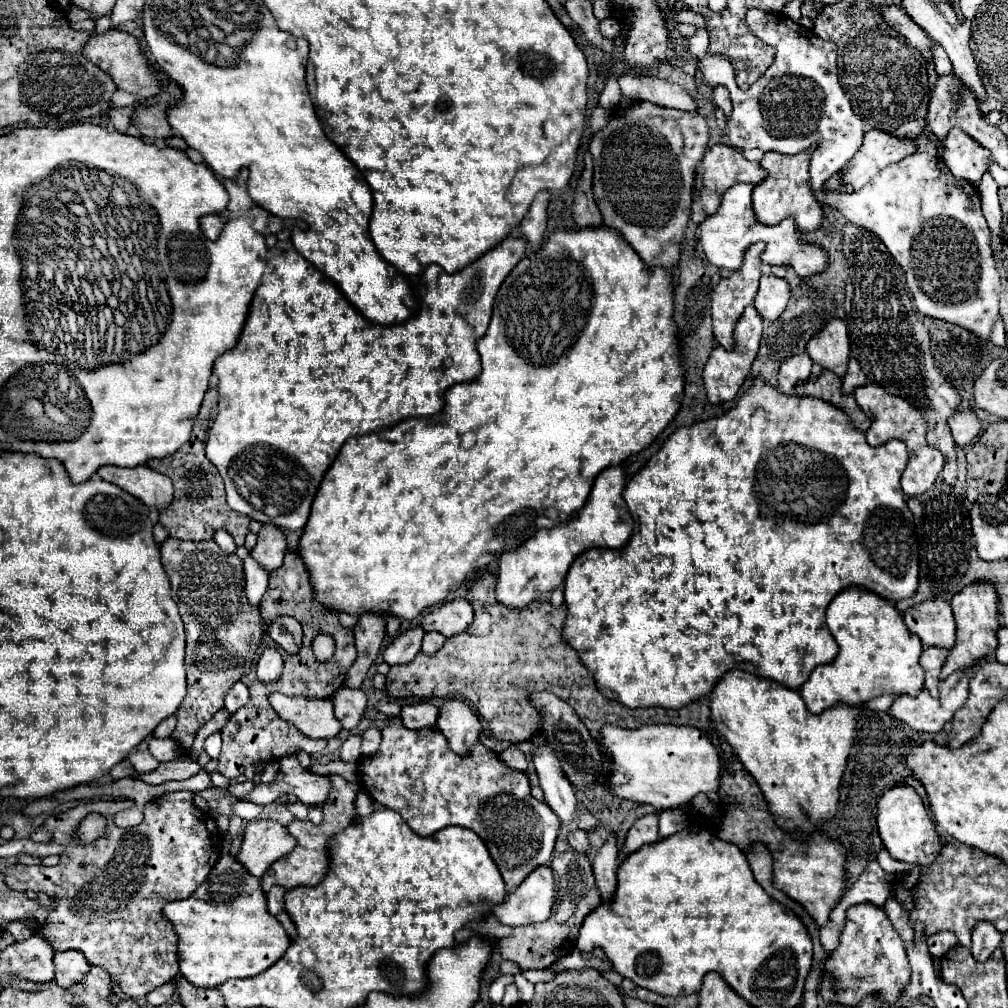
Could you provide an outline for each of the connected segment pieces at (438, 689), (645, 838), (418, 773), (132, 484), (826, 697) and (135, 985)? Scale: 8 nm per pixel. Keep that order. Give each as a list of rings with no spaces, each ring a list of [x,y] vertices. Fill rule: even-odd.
[[[494,574],[480,576],[464,596],[474,608],[474,620],[468,624],[468,630],[448,638],[436,654],[418,652],[410,664],[392,666],[386,676],[386,692],[394,698],[448,698],[452,692],[456,692],[456,696],[462,696],[464,702],[476,708],[476,712],[490,726],[494,738],[510,744],[530,740],[532,734],[540,730],[540,716],[536,716],[536,710],[528,704],[528,694],[540,690],[558,694],[572,704],[592,738],[598,738],[600,726],[608,722],[622,728],[640,728],[646,724],[664,722],[664,718],[670,718],[666,722],[672,724],[696,726],[704,732],[710,730],[710,708],[702,702],[692,702],[680,710],[630,710],[618,702],[606,700],[596,690],[594,678],[580,662],[578,654],[562,640],[566,608],[554,608],[548,600],[536,600],[524,610],[512,610],[496,600],[494,588]]]
[[[650,814],[650,816],[644,816],[634,822],[634,826],[630,828],[630,832],[626,836],[622,852],[632,854],[638,848],[642,848],[644,844],[652,844],[656,840],[658,840],[658,816]]]
[[[394,722],[382,730],[382,742],[376,754],[358,760],[358,772],[360,782],[370,798],[384,808],[396,810],[412,828],[412,832],[430,836],[446,826],[462,826],[474,830],[488,846],[488,852],[500,868],[508,890],[516,888],[534,868],[552,860],[560,818],[544,802],[532,798],[530,784],[524,772],[508,768],[496,752],[484,748],[482,744],[476,744],[472,752],[460,756],[450,750],[448,740],[436,728],[408,730],[402,724]]]
[[[104,466],[96,474],[102,480],[120,486],[128,494],[134,494],[148,508],[164,510],[172,502],[172,482],[168,480],[168,476],[154,472],[148,466],[136,466],[136,468]]]
[[[850,588],[830,602],[826,624],[840,650],[834,662],[818,666],[800,688],[800,696],[812,714],[820,714],[834,704],[862,704],[882,694],[918,696],[924,682],[924,670],[918,662],[922,644],[908,632],[892,602],[868,590]]]
[[[170,792],[170,794],[164,794],[164,796],[156,798],[156,800],[150,800],[150,802],[144,806],[144,820],[142,820],[138,826],[128,828],[128,830],[118,828],[112,818],[114,818],[116,812],[120,812],[120,810],[124,810],[124,808],[132,808],[132,806],[134,806],[134,800],[120,800],[120,802],[102,802],[102,800],[98,800],[98,802],[90,802],[90,804],[80,804],[80,806],[70,808],[70,810],[66,810],[66,812],[60,812],[60,814],[52,814],[52,816],[44,822],[44,828],[46,828],[48,832],[52,832],[54,842],[66,846],[66,852],[60,856],[60,864],[58,864],[58,866],[52,866],[52,868],[46,868],[46,866],[8,866],[8,868],[4,870],[4,882],[6,882],[8,888],[12,888],[12,890],[16,890],[16,892],[28,892],[28,890],[44,892],[44,894],[48,894],[50,898],[56,900],[54,910],[46,916],[44,924],[36,930],[36,934],[44,936],[44,938],[48,940],[48,944],[50,944],[54,950],[68,950],[68,948],[70,948],[70,950],[80,950],[80,952],[86,956],[88,964],[90,964],[90,966],[100,966],[100,968],[104,968],[106,974],[110,976],[110,982],[116,984],[114,988],[118,988],[118,990],[120,990],[124,996],[128,996],[128,998],[146,996],[146,994],[152,992],[154,988],[158,988],[158,986],[170,982],[172,978],[176,978],[176,974],[178,974],[176,942],[178,942],[178,940],[176,940],[176,934],[172,932],[170,924],[164,920],[162,908],[164,908],[166,902],[182,900],[182,898],[192,896],[192,892],[206,880],[206,876],[210,874],[210,868],[212,868],[212,866],[218,862],[218,858],[220,858],[222,834],[220,834],[220,830],[218,830],[218,826],[216,826],[216,820],[214,820],[208,812],[196,808],[194,802],[192,802],[192,798],[194,798],[192,792]],[[88,814],[100,814],[100,816],[106,820],[106,828],[104,828],[104,834],[102,834],[98,840],[94,840],[94,842],[90,842],[90,844],[80,844],[78,838],[76,838],[76,830],[78,830],[80,822],[82,822]]]

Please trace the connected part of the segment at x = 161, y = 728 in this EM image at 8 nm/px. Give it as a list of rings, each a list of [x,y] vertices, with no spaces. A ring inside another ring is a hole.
[[[172,714],[172,716],[168,716],[166,720],[162,720],[162,722],[158,724],[158,728],[154,730],[154,736],[158,736],[158,738],[168,738],[168,736],[174,732],[174,728],[176,728],[176,716]]]

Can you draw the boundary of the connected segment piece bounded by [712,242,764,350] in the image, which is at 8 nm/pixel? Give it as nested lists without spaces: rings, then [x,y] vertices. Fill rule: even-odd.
[[[758,242],[754,246],[748,248],[746,256],[744,256],[744,264],[740,270],[720,278],[718,286],[712,292],[712,326],[714,326],[714,336],[718,340],[720,346],[724,346],[726,350],[730,350],[734,346],[732,334],[734,334],[734,326],[738,322],[738,318],[742,316],[744,308],[748,304],[754,302],[756,298],[756,290],[758,290],[758,278],[760,278],[760,254],[764,250],[764,242]]]

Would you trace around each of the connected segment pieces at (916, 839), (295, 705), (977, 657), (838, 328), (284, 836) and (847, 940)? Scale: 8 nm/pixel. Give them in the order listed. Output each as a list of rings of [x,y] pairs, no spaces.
[[[896,784],[894,788],[884,790],[876,798],[876,808],[878,808],[878,814],[876,814],[878,832],[884,848],[890,852],[892,858],[908,864],[918,864],[918,866],[930,866],[936,860],[936,856],[942,850],[942,842],[914,788],[906,784]]]
[[[272,694],[270,704],[282,720],[294,724],[308,738],[330,740],[342,730],[328,698],[318,700],[308,696]]]
[[[988,582],[970,584],[962,592],[954,594],[950,604],[952,604],[952,612],[954,612],[954,618],[956,618],[956,644],[952,646],[950,654],[944,660],[944,666],[942,666],[942,672],[940,672],[940,680],[944,680],[946,676],[950,676],[956,670],[964,670],[964,668],[976,666],[978,662],[982,662],[988,656],[992,656],[996,646],[998,646],[996,630],[998,630],[1000,622],[998,622],[996,588],[988,586]]]
[[[840,318],[830,320],[826,328],[806,344],[806,350],[816,364],[842,378],[850,358],[850,340],[844,322]]]
[[[252,820],[244,828],[242,848],[236,860],[256,878],[284,854],[296,846],[296,840],[286,832],[286,828],[272,820]]]
[[[868,902],[848,908],[840,944],[828,956],[822,970],[820,996],[826,1002],[840,1002],[848,1006],[858,1006],[864,996],[878,996],[892,1006],[908,980],[910,964],[906,958],[906,948],[898,932],[892,928],[886,912]]]

